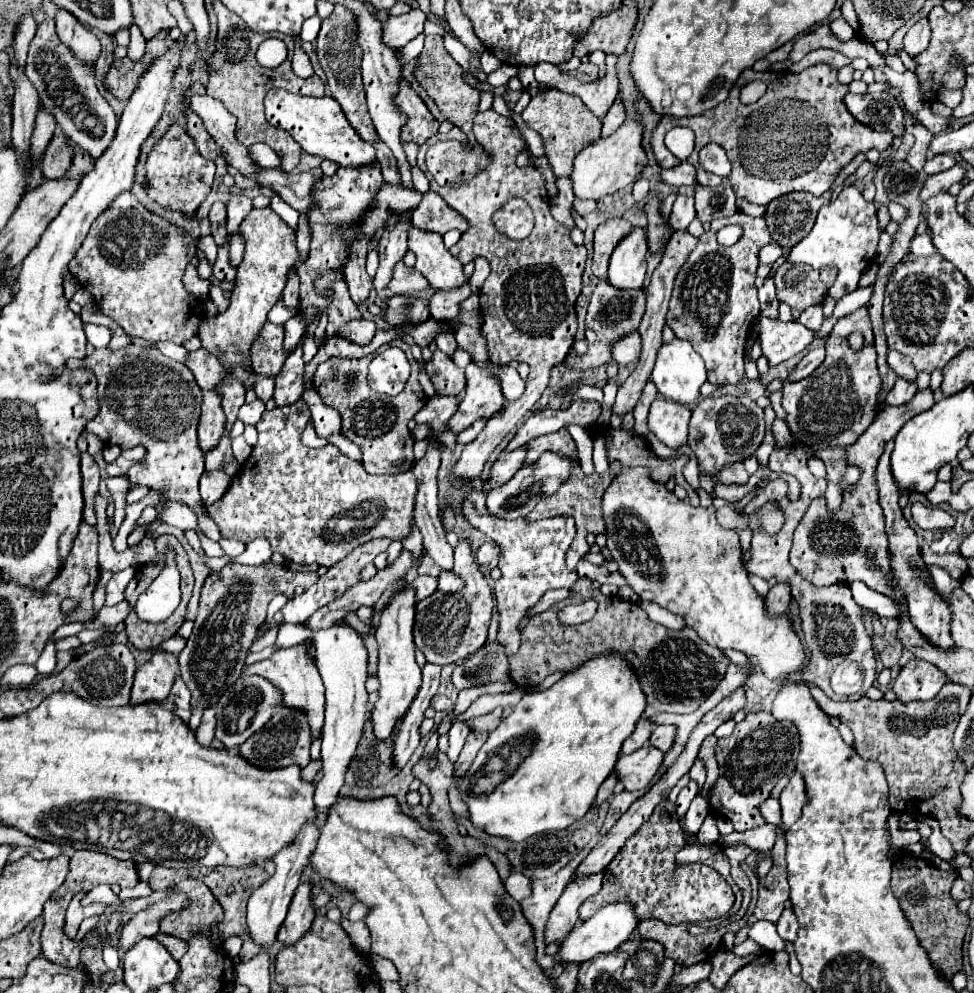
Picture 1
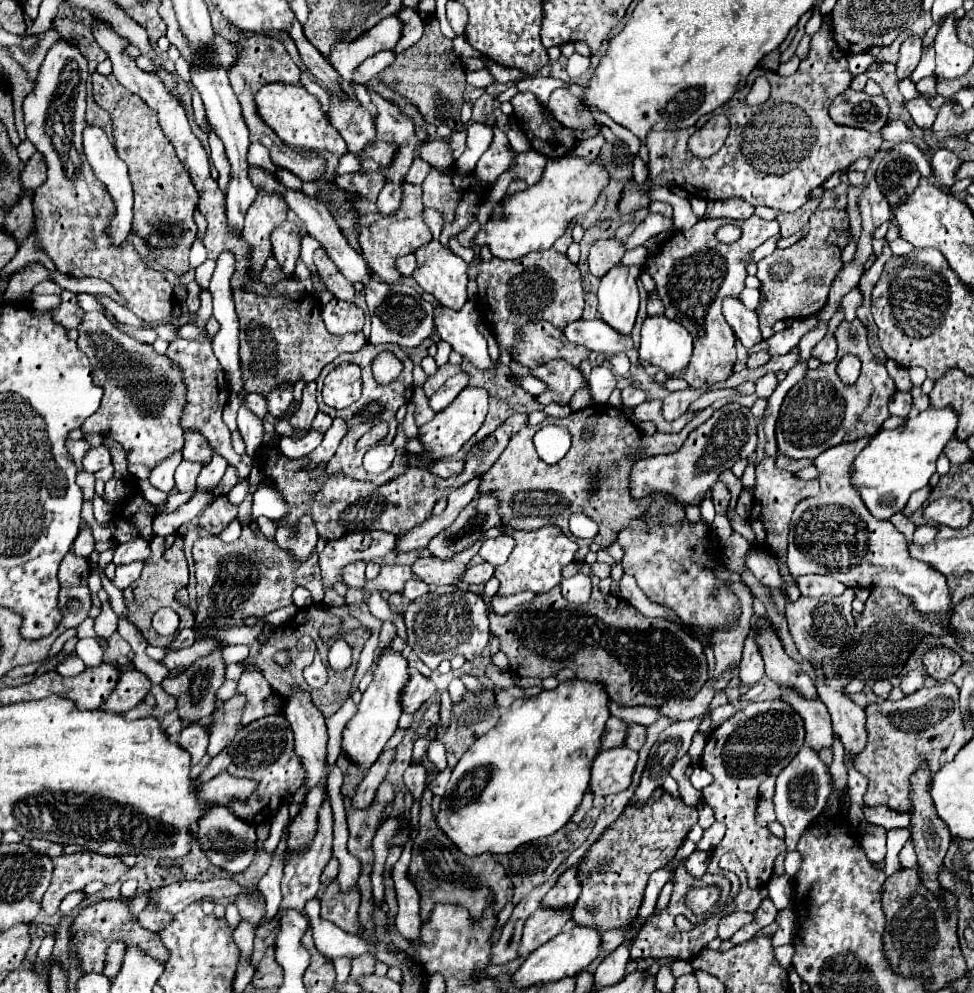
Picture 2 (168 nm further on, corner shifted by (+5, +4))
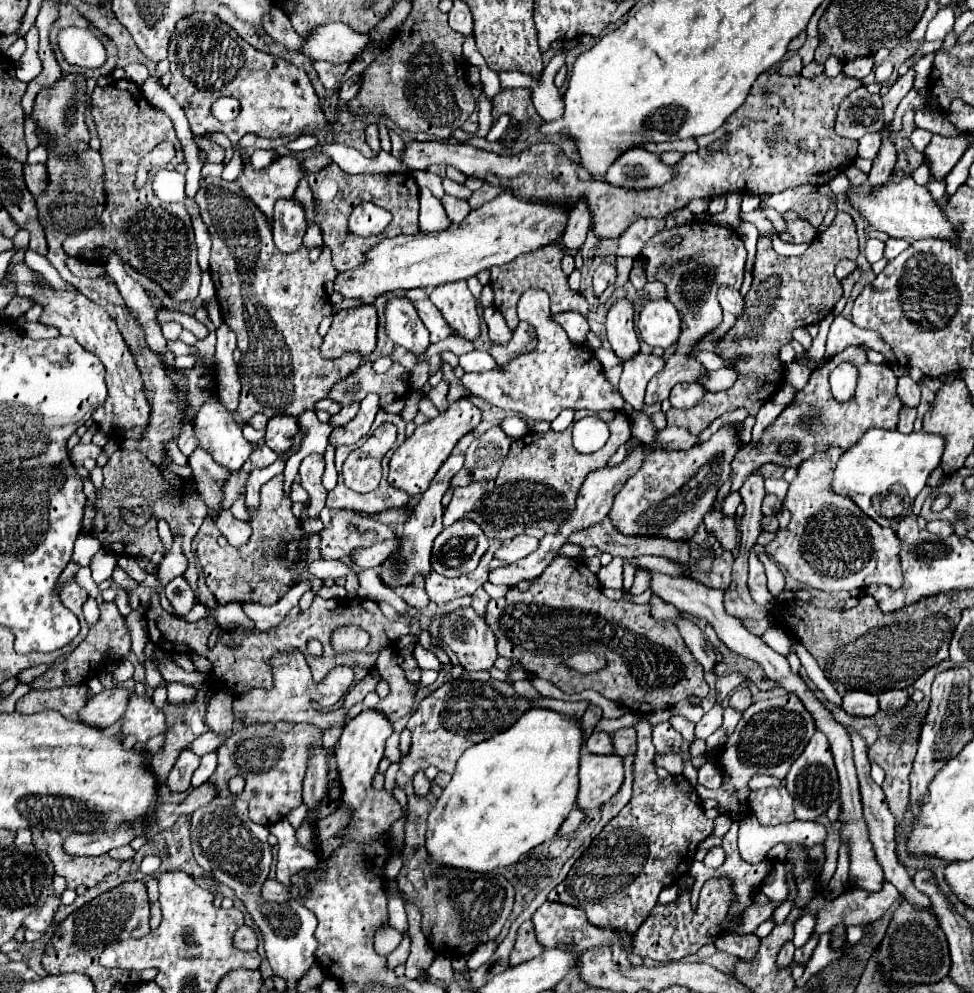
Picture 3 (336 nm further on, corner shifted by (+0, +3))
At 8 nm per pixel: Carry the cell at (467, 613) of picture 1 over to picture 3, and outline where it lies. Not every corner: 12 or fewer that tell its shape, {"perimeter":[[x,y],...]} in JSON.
{"perimeter":[[470,606],[442,618],[440,640],[464,670],[490,670],[496,638]]}

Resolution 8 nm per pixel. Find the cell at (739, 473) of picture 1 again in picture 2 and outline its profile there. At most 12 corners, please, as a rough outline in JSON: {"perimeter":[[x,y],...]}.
{"perimeter":[[719,481],[713,485],[713,503],[717,513],[725,513],[731,493]]}

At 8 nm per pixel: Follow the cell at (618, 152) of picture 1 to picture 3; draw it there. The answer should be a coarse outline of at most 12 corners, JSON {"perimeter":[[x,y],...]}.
{"perimeter":[[504,190],[442,231],[380,240],[334,292],[360,306],[468,280],[562,236]]}

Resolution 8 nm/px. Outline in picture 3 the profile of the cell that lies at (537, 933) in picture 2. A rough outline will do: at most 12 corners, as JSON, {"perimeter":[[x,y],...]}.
{"perimeter":[[532,922],[518,930],[510,966],[542,954]]}

